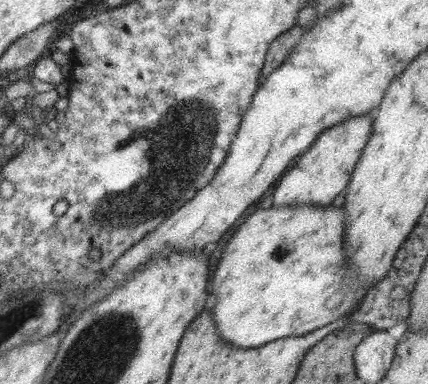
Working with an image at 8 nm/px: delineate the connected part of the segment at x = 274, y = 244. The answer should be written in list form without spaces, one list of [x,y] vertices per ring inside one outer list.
[[[271,204],[268,208],[258,209],[254,211],[240,227],[238,231],[230,237],[228,245],[224,247],[222,251],[222,257],[218,261],[218,267],[210,279],[212,283],[212,291],[216,295],[216,301],[214,301],[214,309],[212,309],[212,321],[214,321],[214,327],[218,331],[218,335],[222,337],[222,341],[226,341],[226,345],[232,345],[238,347],[238,349],[250,349],[250,347],[258,347],[258,345],[264,345],[268,341],[274,341],[276,337],[292,337],[298,335],[304,335],[310,333],[319,327],[334,323],[348,316],[362,301],[362,298],[366,296],[366,290],[370,290],[372,285],[362,285],[360,277],[346,277],[342,265],[344,265],[344,251],[342,251],[342,223],[344,223],[344,209],[341,207],[334,207],[332,205],[288,205],[284,207],[274,207]]]

